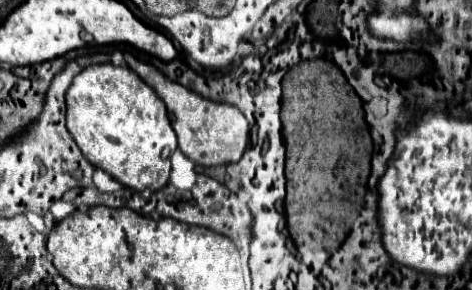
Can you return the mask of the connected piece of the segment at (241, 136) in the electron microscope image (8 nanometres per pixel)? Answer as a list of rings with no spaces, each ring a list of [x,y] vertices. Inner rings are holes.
[[[123,53],[127,65],[145,81],[149,83],[149,87],[155,89],[155,93],[165,101],[167,111],[169,111],[169,119],[173,125],[173,131],[179,139],[179,149],[193,161],[205,167],[211,165],[223,165],[223,163],[235,163],[241,159],[247,141],[249,141],[249,123],[245,119],[245,115],[229,103],[217,103],[211,99],[205,99],[201,95],[197,95],[195,91],[183,87],[181,83],[175,83],[171,79],[167,79],[163,73],[159,73],[155,67],[151,67],[149,63],[139,61],[137,57],[133,57],[131,53]]]

